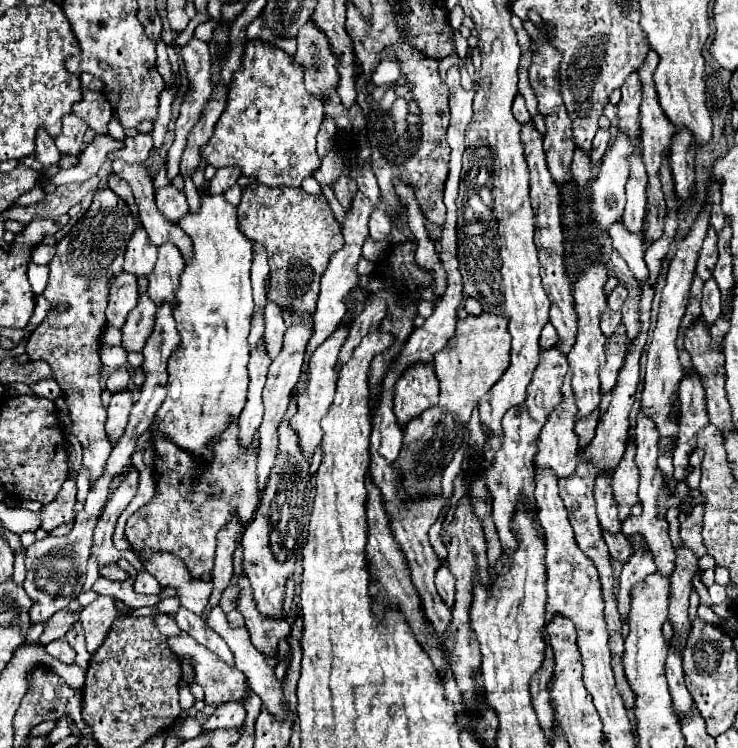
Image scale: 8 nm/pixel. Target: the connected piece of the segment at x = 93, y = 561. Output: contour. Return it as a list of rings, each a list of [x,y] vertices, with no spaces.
[[[91,555],[87,564],[87,573],[85,576],[85,586],[83,586],[83,590],[91,590],[91,586],[93,586],[93,582],[100,577],[99,575],[99,563],[95,556]]]

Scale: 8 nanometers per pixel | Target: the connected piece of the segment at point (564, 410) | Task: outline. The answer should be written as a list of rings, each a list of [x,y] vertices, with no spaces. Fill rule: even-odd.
[[[565,374],[561,394],[563,394],[561,404],[557,406],[557,410],[553,410],[553,414],[549,414],[545,426],[541,428],[539,450],[535,458],[537,468],[551,468],[553,472],[557,472],[559,478],[573,474],[573,470],[577,468],[577,450],[579,450],[577,434],[573,430],[577,406],[569,374]]]

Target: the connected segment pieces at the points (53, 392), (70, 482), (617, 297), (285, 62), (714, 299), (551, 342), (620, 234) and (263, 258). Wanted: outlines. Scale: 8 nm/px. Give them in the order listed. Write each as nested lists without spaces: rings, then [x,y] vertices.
[[[47,376],[47,378],[41,378],[39,382],[31,384],[31,390],[33,394],[37,396],[43,396],[43,398],[49,398],[49,400],[57,400],[61,396],[61,388],[55,380],[55,376]]]
[[[67,478],[59,496],[51,504],[45,504],[41,510],[41,516],[43,516],[41,528],[45,532],[51,532],[61,524],[73,524],[75,522],[75,516],[77,516],[77,512],[73,508],[75,506],[75,494],[77,494],[75,478]]]
[[[617,284],[617,286],[615,286],[615,288],[613,288],[609,294],[607,294],[609,308],[611,308],[611,310],[621,310],[621,306],[623,306],[625,298],[627,298],[627,290],[625,290],[625,286]]]
[[[247,40],[247,44],[245,44],[245,54],[241,56],[241,70],[239,70],[237,74],[233,74],[233,80],[231,80],[231,84],[229,84],[227,106],[225,106],[219,122],[215,124],[213,136],[209,138],[207,144],[201,146],[201,156],[207,160],[207,164],[211,164],[211,166],[215,166],[215,168],[239,166],[245,176],[255,176],[257,182],[261,182],[261,184],[265,184],[265,186],[293,186],[293,188],[297,188],[297,186],[301,186],[303,178],[305,178],[305,176],[311,176],[311,174],[317,170],[317,166],[321,164],[321,160],[319,160],[319,156],[317,156],[317,152],[315,152],[315,136],[317,136],[317,132],[319,132],[321,120],[323,120],[323,102],[321,102],[317,96],[313,96],[313,94],[309,94],[309,92],[305,90],[301,66],[297,66],[297,64],[293,62],[293,58],[291,58],[289,54],[285,54],[281,48],[269,46],[269,44],[261,42],[261,40]]]
[[[707,280],[703,288],[703,298],[701,298],[701,318],[705,326],[713,326],[713,322],[721,316],[721,294],[717,290],[715,280]]]
[[[545,324],[543,332],[541,332],[541,348],[547,350],[547,348],[553,348],[555,344],[559,342],[559,336],[557,336],[557,330],[553,330],[553,324]]]
[[[617,222],[611,226],[609,236],[613,240],[613,248],[621,254],[621,258],[627,262],[629,270],[633,272],[633,276],[641,282],[645,282],[645,278],[649,278],[649,270],[645,266],[645,250],[643,250],[643,240],[641,236],[635,236],[631,232],[623,230],[623,222]]]
[[[253,244],[253,266],[251,266],[251,282],[253,282],[253,298],[255,298],[255,312],[265,308],[265,280],[269,274],[267,252],[263,246]]]

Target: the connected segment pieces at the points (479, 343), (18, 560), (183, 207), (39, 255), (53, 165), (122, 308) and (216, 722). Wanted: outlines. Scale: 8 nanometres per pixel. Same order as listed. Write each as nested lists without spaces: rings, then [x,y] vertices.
[[[483,312],[481,316],[467,316],[457,322],[457,332],[449,344],[435,354],[433,368],[439,378],[439,404],[433,410],[425,410],[413,422],[405,426],[403,432],[403,450],[395,466],[403,472],[403,486],[407,496],[421,498],[427,494],[441,492],[441,476],[447,464],[453,460],[453,454],[459,450],[465,424],[471,418],[471,412],[477,408],[477,402],[487,390],[503,376],[509,366],[511,334],[507,330],[509,318]]]
[[[20,549],[15,553],[13,581],[15,584],[23,584],[26,577],[25,550]]]
[[[173,184],[157,188],[155,190],[155,200],[157,200],[157,208],[171,220],[171,222],[179,222],[179,218],[183,214],[189,212],[185,194],[181,190],[177,190]]]
[[[37,244],[31,252],[31,260],[35,264],[49,264],[51,258],[55,254],[55,246],[47,246],[47,244]]]
[[[37,130],[35,152],[25,156],[21,162],[27,164],[29,168],[35,168],[37,172],[41,172],[43,178],[49,178],[49,176],[57,174],[59,158],[61,158],[61,152],[57,150],[53,138],[49,134],[45,134],[45,130]]]
[[[117,274],[109,280],[109,304],[107,304],[107,324],[121,328],[127,314],[137,306],[137,276],[135,274]]]
[[[225,702],[217,708],[217,712],[203,724],[203,732],[213,732],[217,728],[239,730],[245,722],[245,708],[241,702]]]

